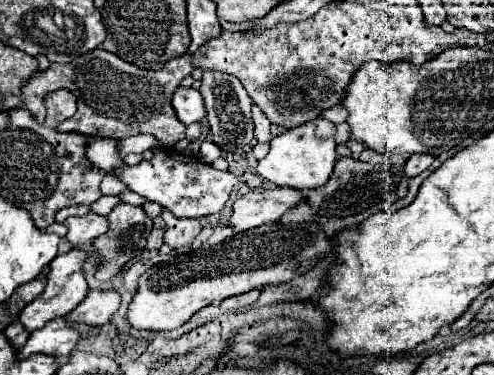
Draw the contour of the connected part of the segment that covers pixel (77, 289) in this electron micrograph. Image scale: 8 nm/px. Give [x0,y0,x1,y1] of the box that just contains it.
[20,248,88,332]

